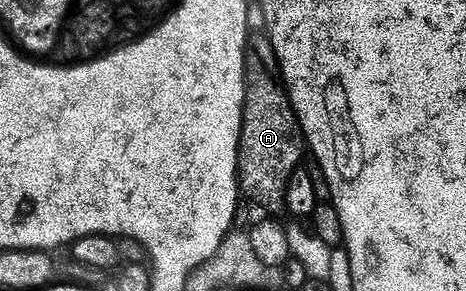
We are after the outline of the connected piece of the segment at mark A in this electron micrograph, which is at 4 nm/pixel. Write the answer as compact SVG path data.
M253 35L248 50L248 94L244 99L244 129L240 135L240 190L260 208L269 208L269 213L281 211L284 208L284 199L288 190L288 179L301 167L300 160L306 156L306 141L304 129L300 126L300 118L292 109L292 100L283 87L278 86L277 77L273 69L277 67L276 53L267 39Z

